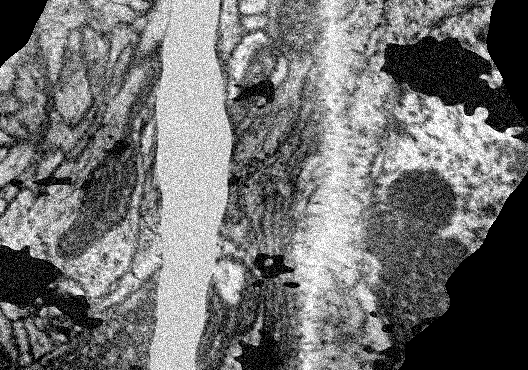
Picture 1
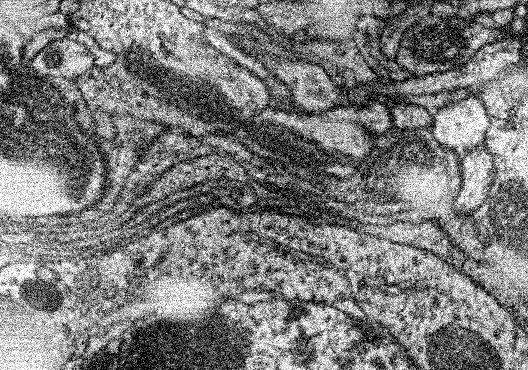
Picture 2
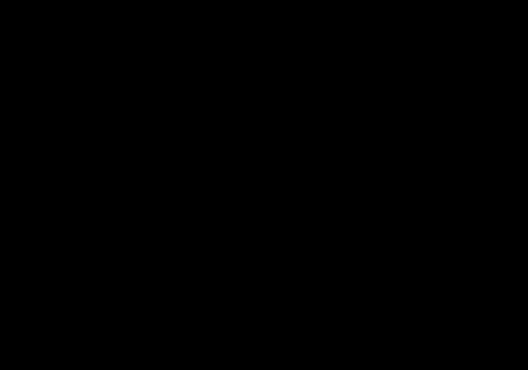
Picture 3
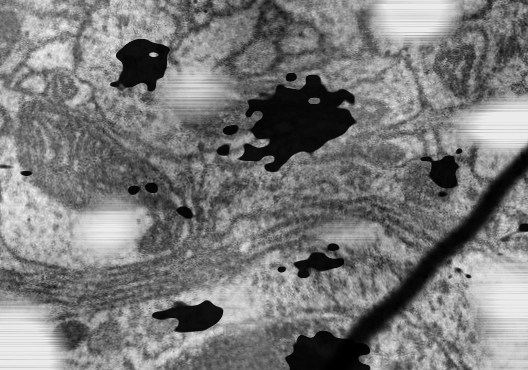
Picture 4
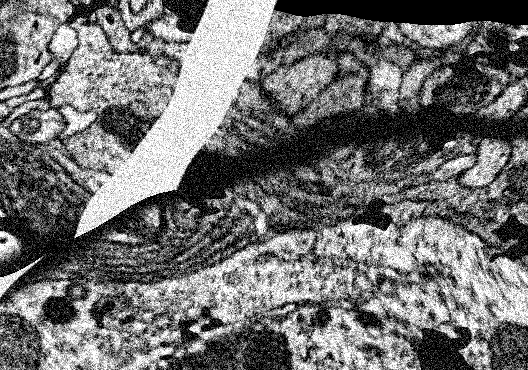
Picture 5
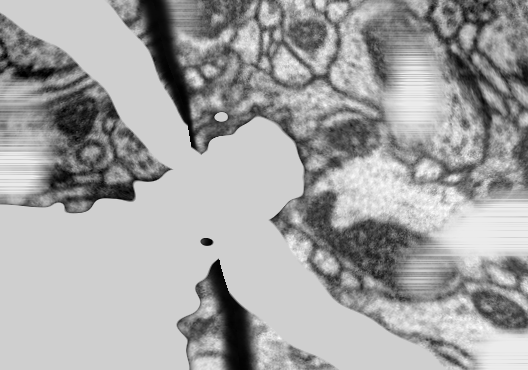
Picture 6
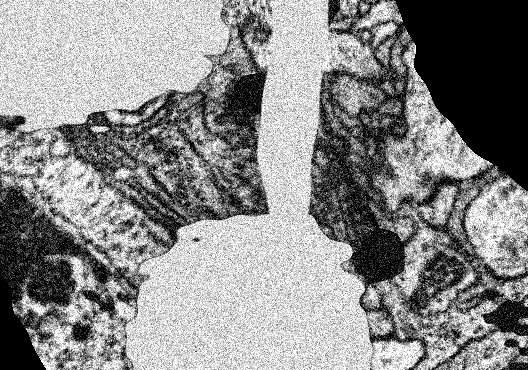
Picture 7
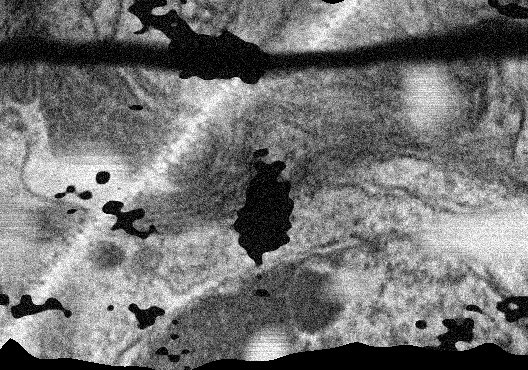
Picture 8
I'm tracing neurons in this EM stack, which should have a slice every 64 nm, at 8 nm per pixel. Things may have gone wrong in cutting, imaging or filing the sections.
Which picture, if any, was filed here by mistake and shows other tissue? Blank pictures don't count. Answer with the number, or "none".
6

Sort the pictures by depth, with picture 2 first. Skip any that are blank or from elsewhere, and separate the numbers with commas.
2, 5, 1, 8, 4, 7

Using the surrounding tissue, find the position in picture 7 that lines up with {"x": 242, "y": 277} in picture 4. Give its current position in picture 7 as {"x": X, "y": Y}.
{"x": 102, "y": 188}

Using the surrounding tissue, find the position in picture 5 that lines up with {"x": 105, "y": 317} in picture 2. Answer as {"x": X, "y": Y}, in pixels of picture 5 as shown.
{"x": 138, "y": 342}

